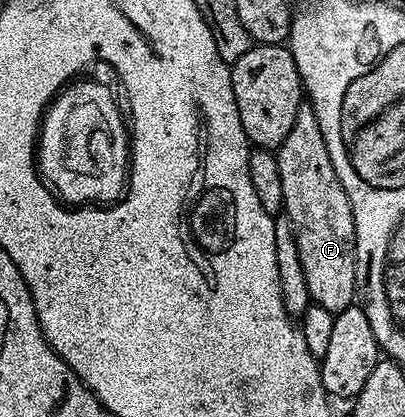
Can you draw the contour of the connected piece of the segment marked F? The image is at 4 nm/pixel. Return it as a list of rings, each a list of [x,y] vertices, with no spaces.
[[[302,105],[298,109],[298,117],[294,117],[294,125],[290,133],[286,133],[286,141],[282,141],[275,157],[278,177],[282,177],[282,211],[294,229],[298,257],[302,257],[302,273],[306,273],[306,289],[310,289],[312,303],[322,305],[322,309],[330,309],[330,313],[336,315],[342,309],[353,306],[358,299],[354,213],[350,209],[350,197],[346,197],[346,189],[342,189],[342,181],[338,181],[338,173],[334,173],[334,161],[330,161],[326,141],[322,141],[322,128],[318,126],[318,117],[311,105]]]

